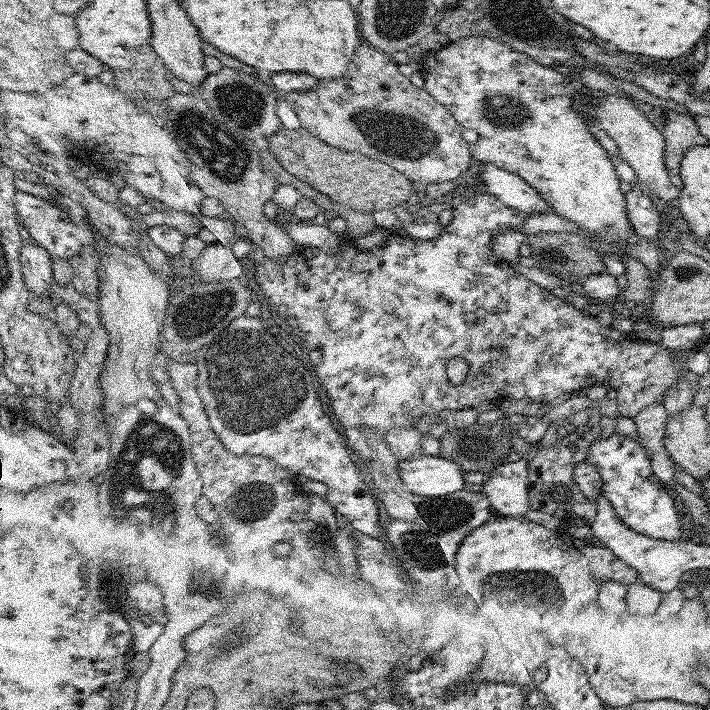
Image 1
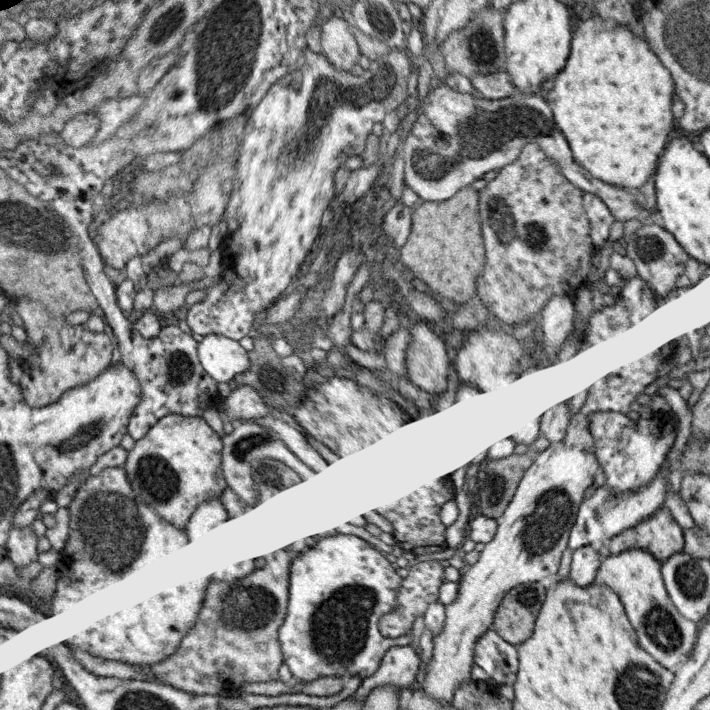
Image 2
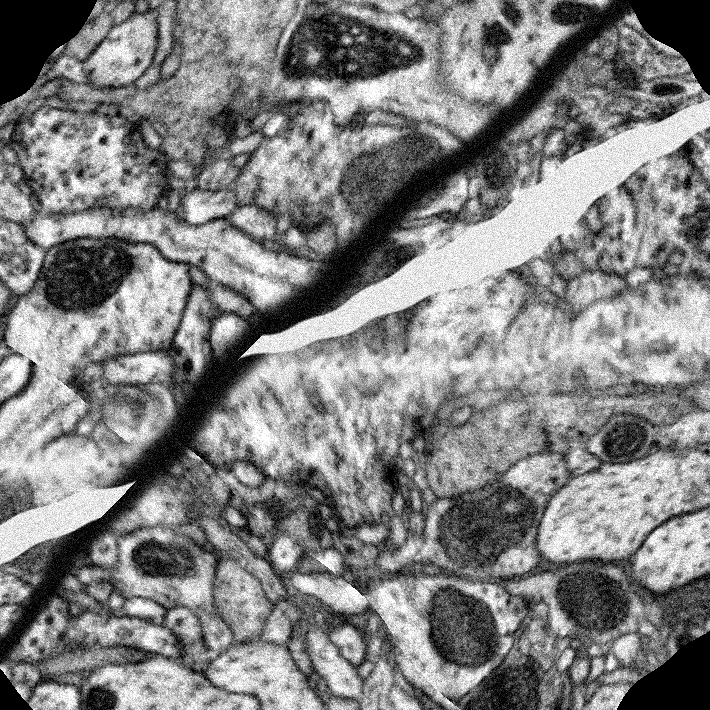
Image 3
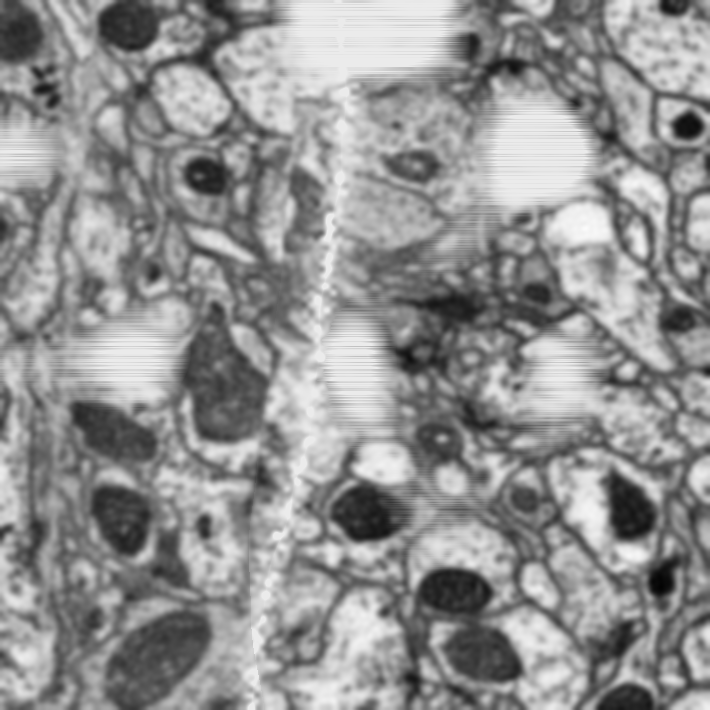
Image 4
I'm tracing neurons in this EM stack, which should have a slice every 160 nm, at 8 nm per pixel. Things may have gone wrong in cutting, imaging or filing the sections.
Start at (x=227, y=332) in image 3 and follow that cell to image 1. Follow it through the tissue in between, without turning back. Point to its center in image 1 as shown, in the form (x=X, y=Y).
(x=425, y=476)

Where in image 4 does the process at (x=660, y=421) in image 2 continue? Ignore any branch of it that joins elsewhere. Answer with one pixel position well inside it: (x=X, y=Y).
(x=648, y=191)

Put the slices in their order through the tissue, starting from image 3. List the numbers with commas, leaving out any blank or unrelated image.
3, 1, 4, 2

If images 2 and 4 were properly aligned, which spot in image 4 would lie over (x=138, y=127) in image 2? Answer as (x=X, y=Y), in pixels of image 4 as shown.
(x=108, y=514)

